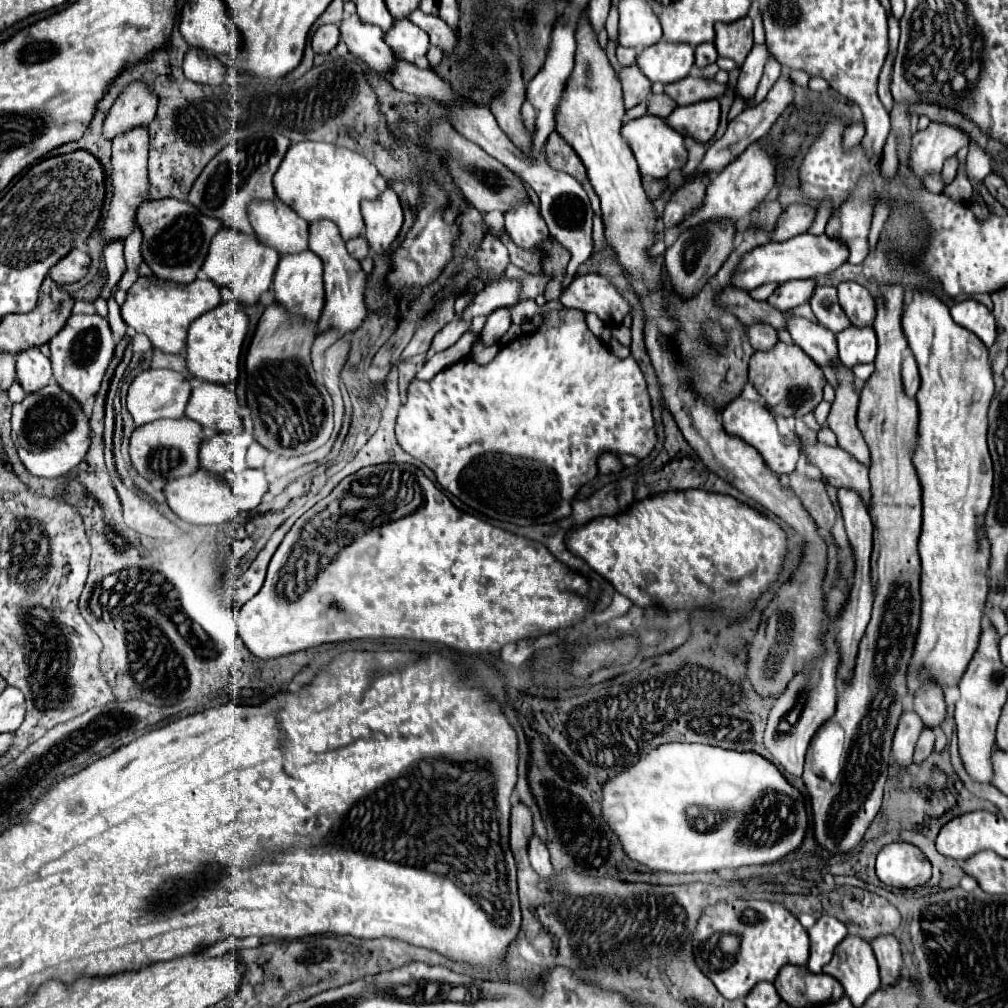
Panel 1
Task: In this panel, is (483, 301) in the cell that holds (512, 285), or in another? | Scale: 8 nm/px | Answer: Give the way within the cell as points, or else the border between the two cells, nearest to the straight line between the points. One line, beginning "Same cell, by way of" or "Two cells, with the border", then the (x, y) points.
Same cell, by way of (498, 295)

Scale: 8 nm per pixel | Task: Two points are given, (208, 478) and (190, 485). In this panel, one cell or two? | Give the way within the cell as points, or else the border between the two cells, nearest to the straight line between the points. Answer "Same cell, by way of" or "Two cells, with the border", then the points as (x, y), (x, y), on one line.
Same cell, by way of (199, 479)

